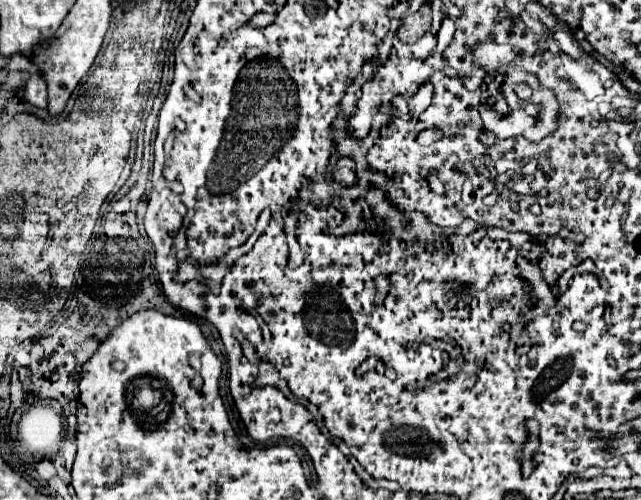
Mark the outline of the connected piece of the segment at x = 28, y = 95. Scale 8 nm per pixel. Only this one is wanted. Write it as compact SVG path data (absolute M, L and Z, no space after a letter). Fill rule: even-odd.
M33 72L29 76L29 82L25 86L25 102L37 108L47 108L47 88L39 72Z

